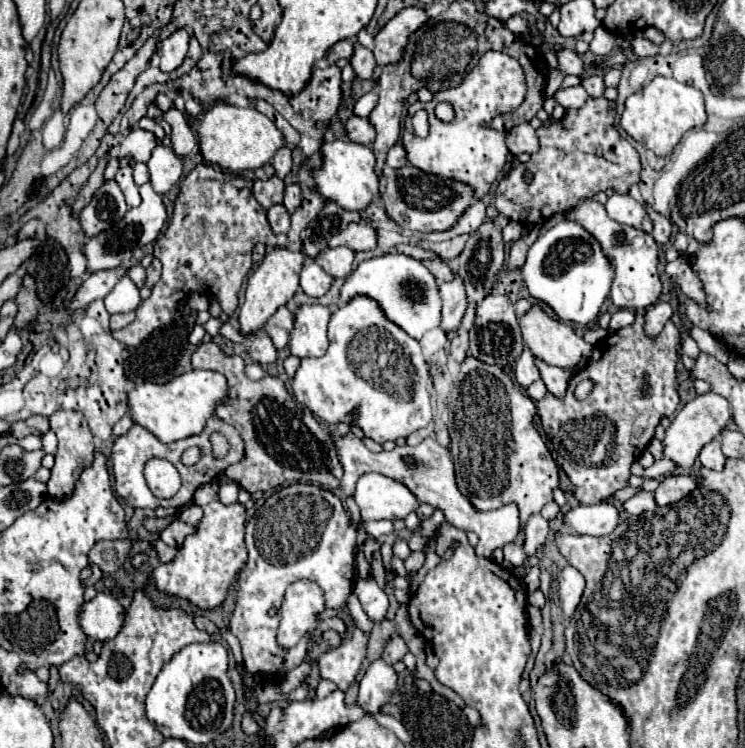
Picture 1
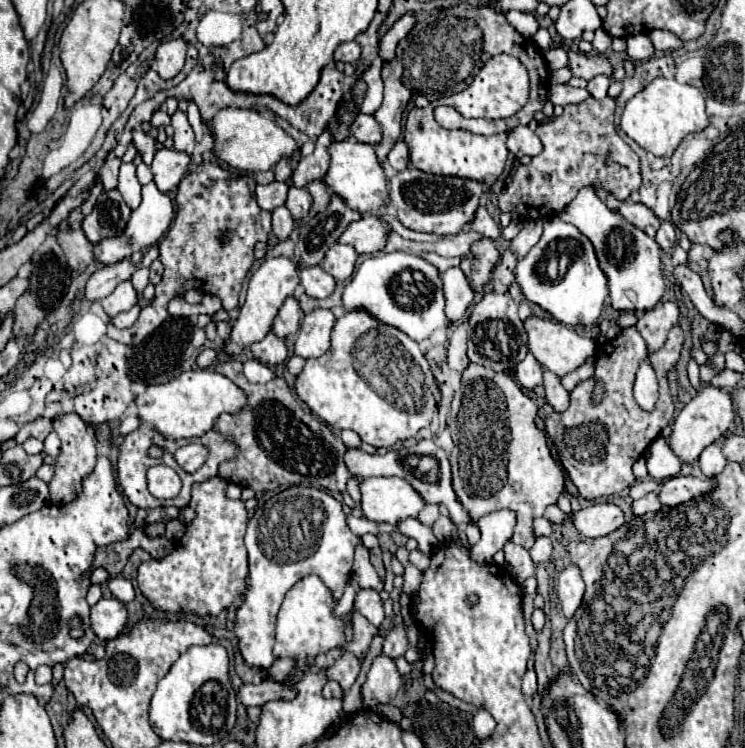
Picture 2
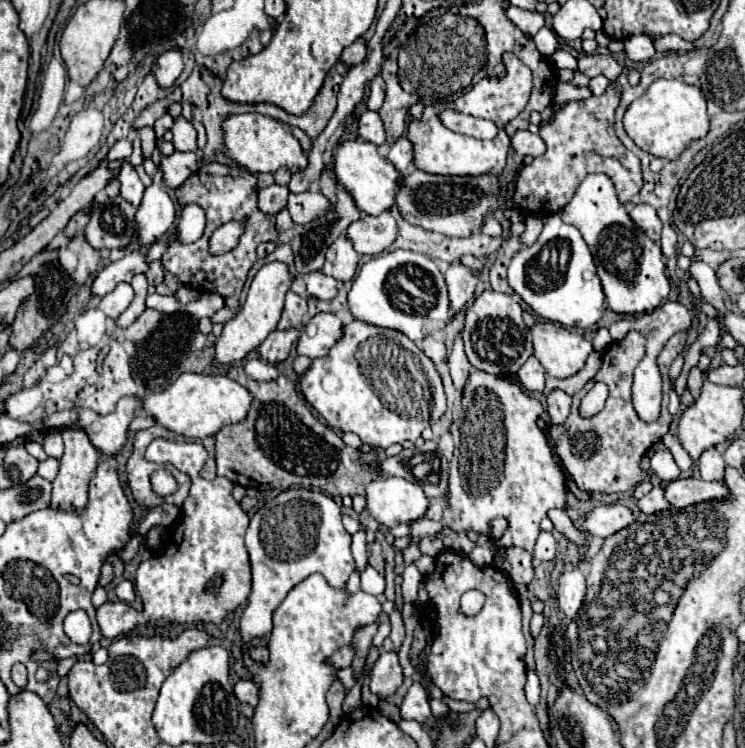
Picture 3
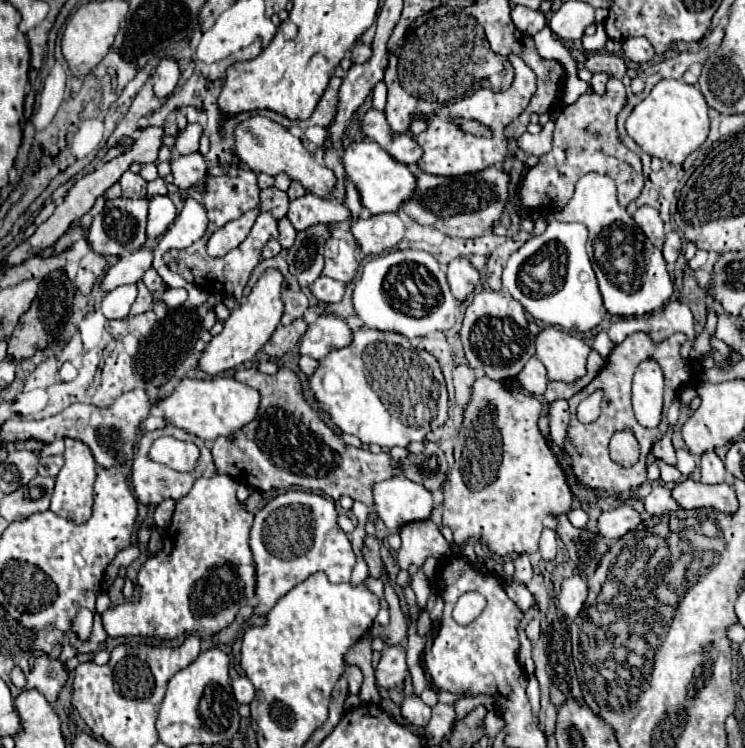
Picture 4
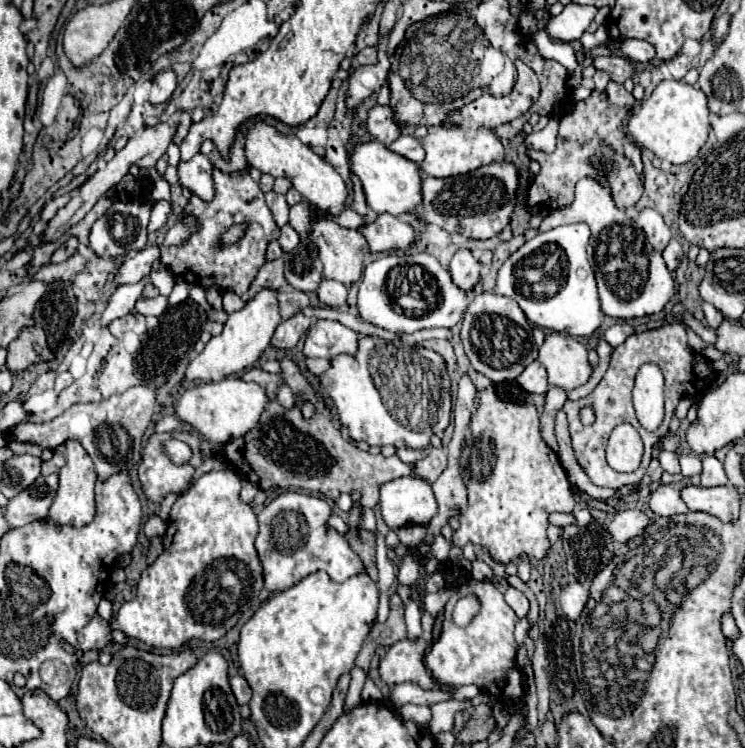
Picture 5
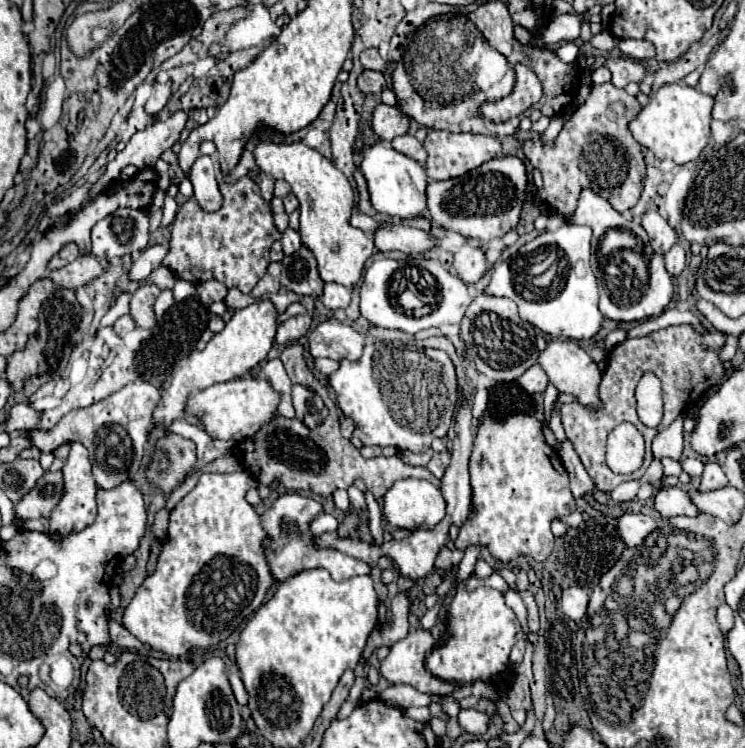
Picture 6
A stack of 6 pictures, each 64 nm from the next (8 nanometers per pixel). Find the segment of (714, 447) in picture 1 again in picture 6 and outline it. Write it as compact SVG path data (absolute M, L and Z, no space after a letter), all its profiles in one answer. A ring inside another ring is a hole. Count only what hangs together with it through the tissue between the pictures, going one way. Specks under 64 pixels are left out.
M706 462L704 464L704 474L702 474L702 484L698 490L708 492L708 490L718 490L728 484L726 474L718 462Z

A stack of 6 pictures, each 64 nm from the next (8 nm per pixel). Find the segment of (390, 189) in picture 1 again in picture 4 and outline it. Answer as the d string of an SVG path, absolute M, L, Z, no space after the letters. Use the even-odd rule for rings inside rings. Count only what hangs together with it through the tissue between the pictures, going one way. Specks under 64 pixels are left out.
M490 166L476 174L464 176L434 176L420 172L416 176L414 194L402 204L402 210L422 226L434 226L446 236L478 238L488 234L490 228L500 222L504 204L508 200L508 174L498 166Z

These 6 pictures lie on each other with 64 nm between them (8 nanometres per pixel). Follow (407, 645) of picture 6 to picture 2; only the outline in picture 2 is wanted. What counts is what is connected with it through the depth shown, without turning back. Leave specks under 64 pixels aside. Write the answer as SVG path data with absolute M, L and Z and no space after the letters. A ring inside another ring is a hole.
M378 656L362 684L362 704L366 710L376 710L378 704L390 702L400 688L400 674L394 660L388 656Z

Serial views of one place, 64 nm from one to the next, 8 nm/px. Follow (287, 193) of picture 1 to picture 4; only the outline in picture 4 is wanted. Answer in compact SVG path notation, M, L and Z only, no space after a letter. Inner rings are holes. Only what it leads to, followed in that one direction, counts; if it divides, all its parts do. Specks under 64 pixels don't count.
M308 192L300 198L290 200L288 218L296 230L306 230L318 222L350 222L350 212L340 202Z

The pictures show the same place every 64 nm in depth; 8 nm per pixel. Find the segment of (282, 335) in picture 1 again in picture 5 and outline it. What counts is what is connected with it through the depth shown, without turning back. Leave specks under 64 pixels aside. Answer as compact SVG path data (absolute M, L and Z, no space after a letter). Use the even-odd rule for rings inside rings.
M294 290L292 294L288 292L278 292L278 302L280 302L280 314L284 320L292 318L294 314L298 314L302 308L310 306L310 300L304 292Z

